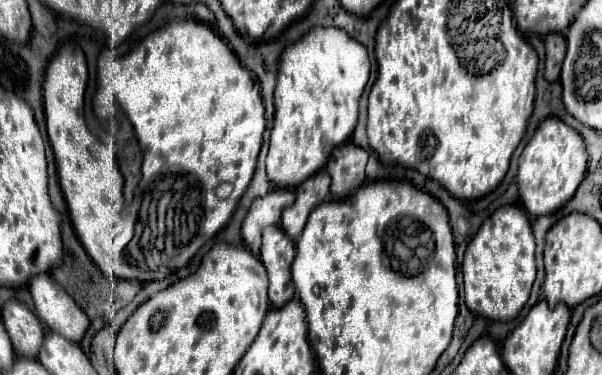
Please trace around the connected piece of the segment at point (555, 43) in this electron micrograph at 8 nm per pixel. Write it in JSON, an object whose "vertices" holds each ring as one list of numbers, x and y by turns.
{"vertices":[[546,35,546,79,556,81,560,77,560,67,566,55,566,39,564,35]]}

